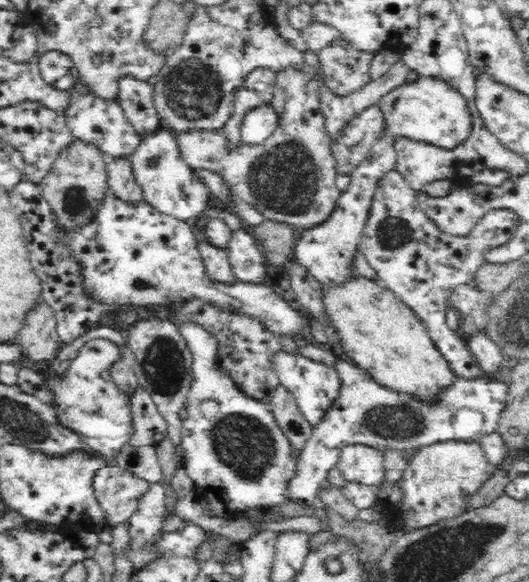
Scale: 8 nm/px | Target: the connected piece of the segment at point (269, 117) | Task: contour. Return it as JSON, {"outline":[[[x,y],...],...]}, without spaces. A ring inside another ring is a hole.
{"outline":[[[263,104],[251,110],[242,123],[242,142],[253,148],[263,147],[268,139],[277,132],[281,116],[277,115],[271,104]]]}

